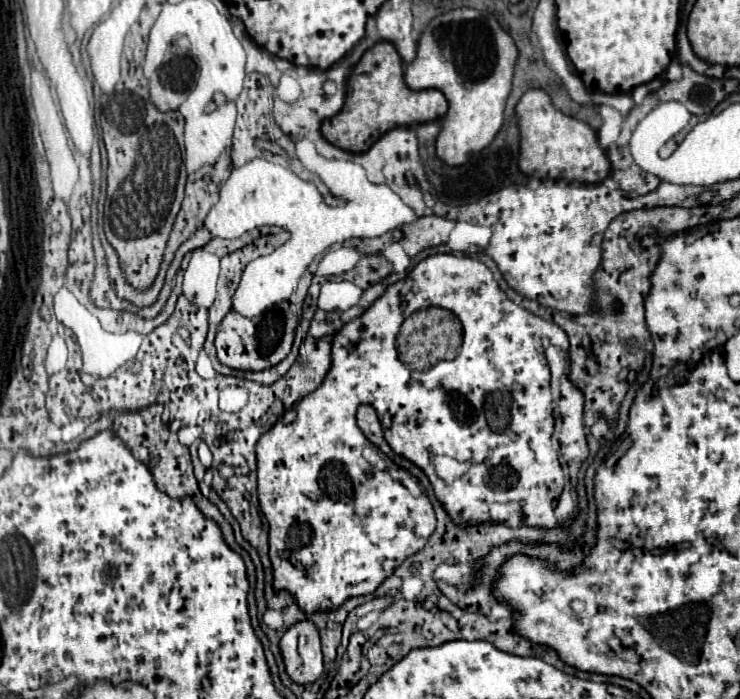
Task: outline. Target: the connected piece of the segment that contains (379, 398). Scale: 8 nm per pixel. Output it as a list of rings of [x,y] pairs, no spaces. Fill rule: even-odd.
[[[450,253],[432,255],[420,261],[410,271],[408,279],[412,281],[412,287],[406,293],[406,305],[412,303],[410,309],[418,311],[428,305],[440,305],[460,317],[464,325],[464,347],[460,357],[456,357],[456,361],[440,361],[440,365],[434,365],[424,373],[416,373],[400,365],[400,359],[396,357],[396,333],[404,321],[404,305],[398,285],[392,285],[364,315],[346,323],[336,333],[332,343],[332,367],[322,385],[312,391],[312,397],[306,395],[298,401],[292,411],[284,413],[256,443],[258,499],[262,513],[270,523],[274,589],[294,593],[300,609],[308,609],[306,613],[320,611],[326,599],[330,603],[328,609],[338,609],[350,597],[374,593],[380,587],[380,581],[390,577],[402,561],[420,551],[436,529],[434,507],[426,493],[414,497],[386,469],[376,469],[362,457],[362,442],[367,438],[362,437],[362,431],[356,425],[358,405],[370,403],[378,411],[388,445],[428,475],[438,501],[458,525],[490,521],[490,507],[494,503],[510,503],[508,519],[504,519],[510,527],[560,525],[554,515],[554,505],[558,491],[564,487],[564,469],[560,465],[554,439],[560,439],[562,455],[588,453],[582,421],[584,395],[568,377],[560,381],[558,399],[550,393],[550,367],[544,355],[542,337],[548,337],[554,345],[568,347],[568,335],[556,323],[544,321],[510,301],[494,281],[492,271],[470,257],[456,257]],[[436,455],[450,455],[458,461],[470,463],[470,469],[462,477],[454,479],[454,483],[446,485],[438,479],[430,463]],[[366,487],[374,489],[374,499],[366,499]]]

